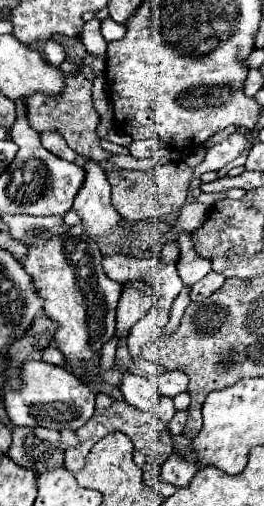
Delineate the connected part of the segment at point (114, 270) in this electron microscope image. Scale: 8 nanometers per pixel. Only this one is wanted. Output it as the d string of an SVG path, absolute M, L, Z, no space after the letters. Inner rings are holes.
M103 255L103 271L109 279L117 283L127 281L144 281L155 287L161 298L173 303L173 299L181 293L183 281L177 275L175 263L161 263L159 259L135 259L125 255Z

